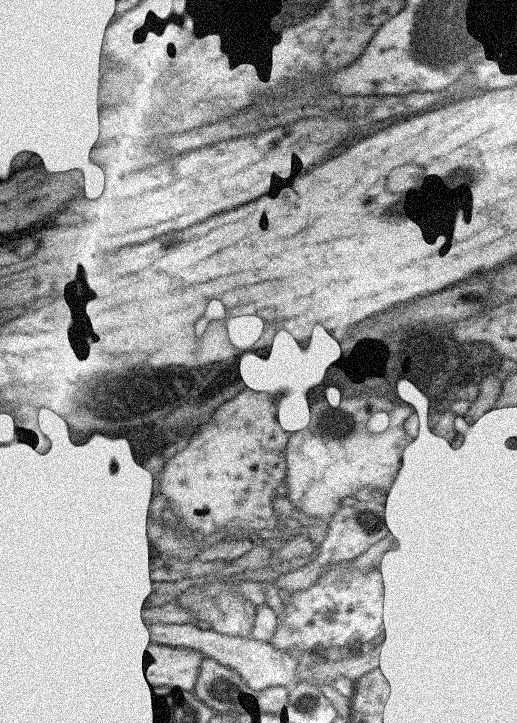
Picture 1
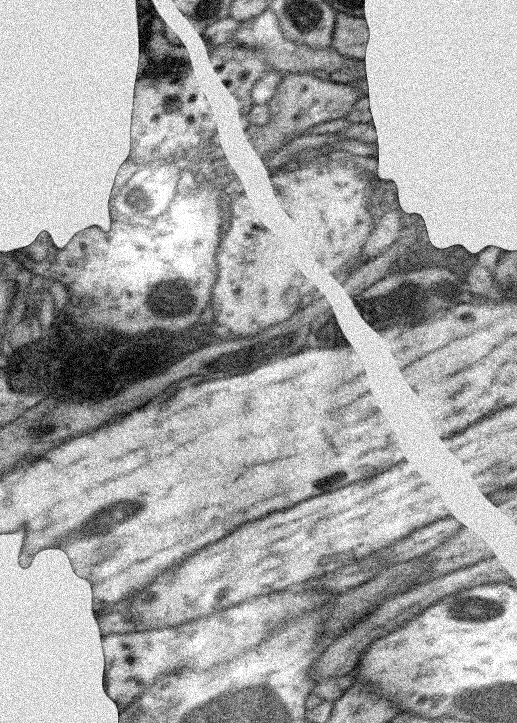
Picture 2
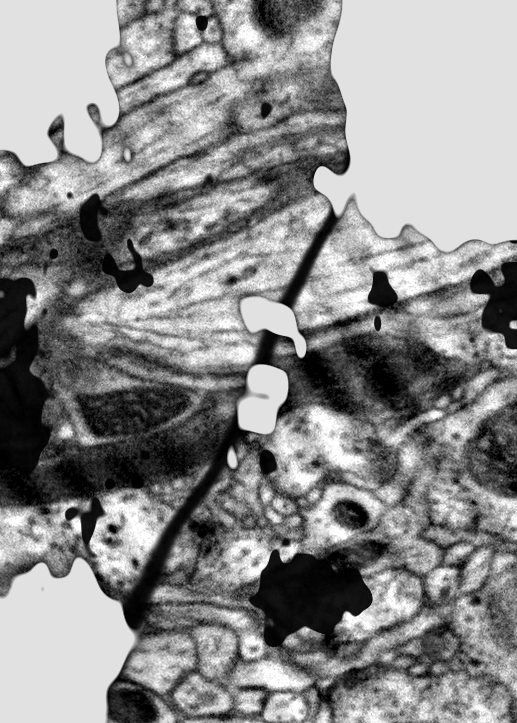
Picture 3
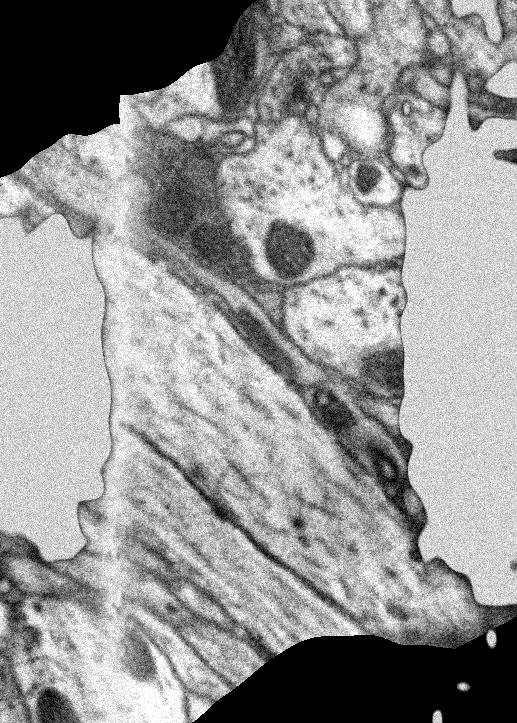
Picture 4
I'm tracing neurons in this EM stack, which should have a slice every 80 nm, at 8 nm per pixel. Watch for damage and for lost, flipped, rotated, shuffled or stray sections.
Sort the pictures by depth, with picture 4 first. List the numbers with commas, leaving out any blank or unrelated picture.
4, 2, 1, 3

